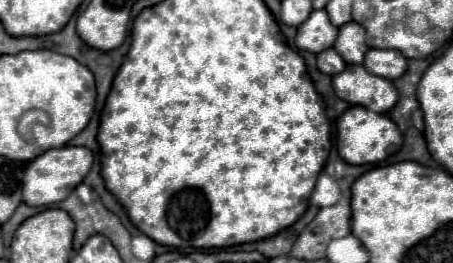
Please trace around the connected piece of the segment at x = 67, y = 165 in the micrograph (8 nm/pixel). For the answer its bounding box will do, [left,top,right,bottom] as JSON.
[22,146,94,206]

